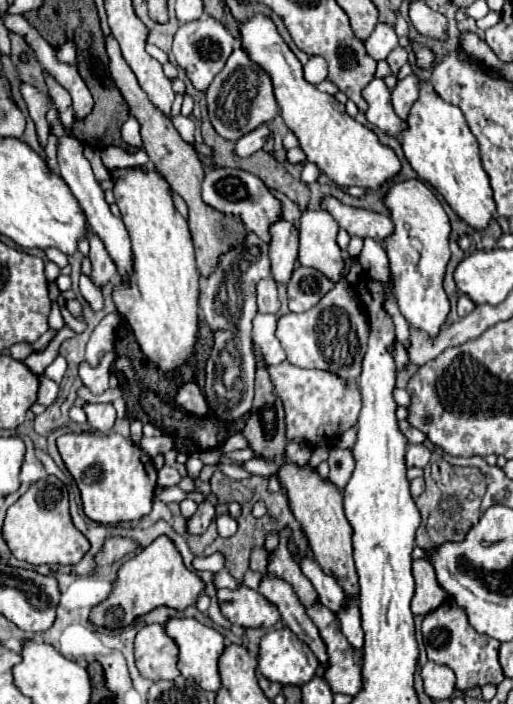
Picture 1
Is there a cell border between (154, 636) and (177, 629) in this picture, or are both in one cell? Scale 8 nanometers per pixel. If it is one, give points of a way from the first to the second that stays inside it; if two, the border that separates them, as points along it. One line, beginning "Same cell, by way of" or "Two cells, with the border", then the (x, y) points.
Two cells, with the border (164, 625), (164, 631), (173, 640), (175, 640), (176, 647), (179, 647), (178, 667), (180, 670), (181, 678)

